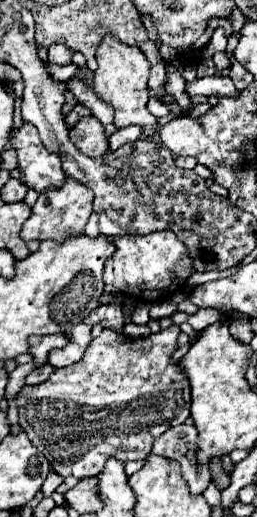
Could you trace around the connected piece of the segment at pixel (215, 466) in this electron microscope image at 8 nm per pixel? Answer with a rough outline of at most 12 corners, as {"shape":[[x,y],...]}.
{"shape":[[220,459],[210,461],[212,481],[220,491],[230,485],[230,475]]}

